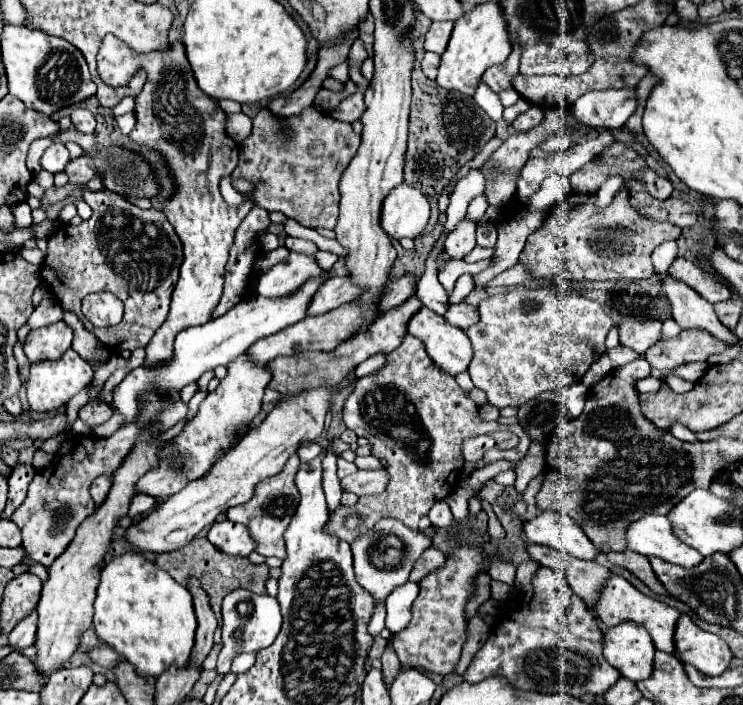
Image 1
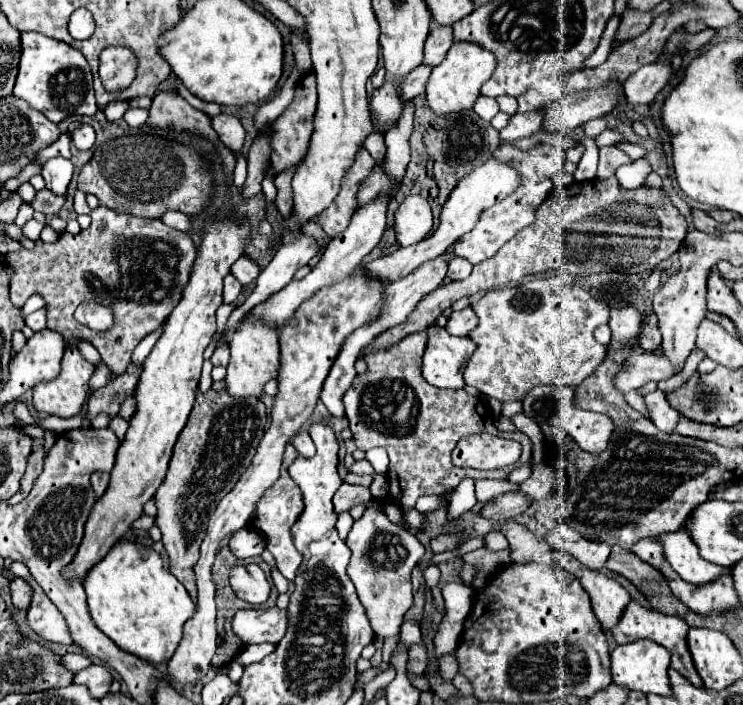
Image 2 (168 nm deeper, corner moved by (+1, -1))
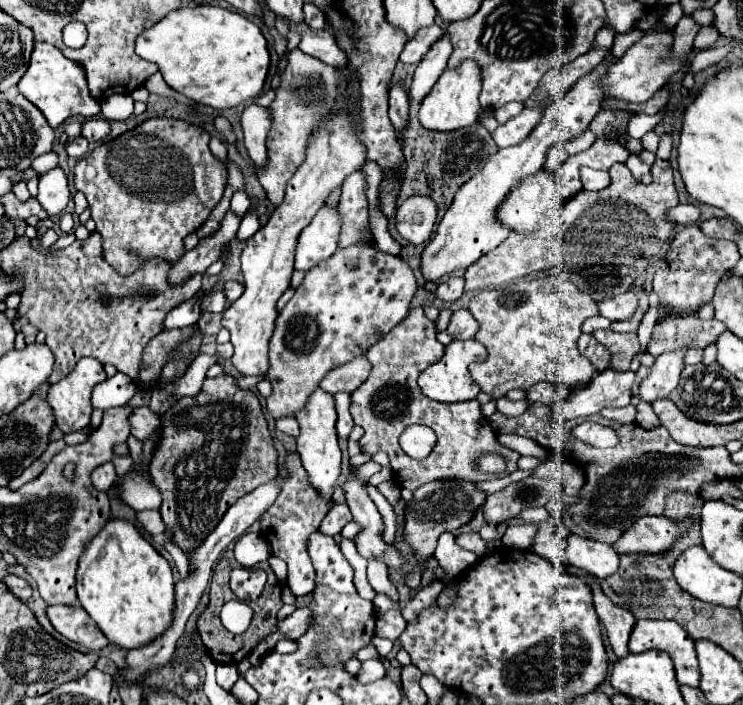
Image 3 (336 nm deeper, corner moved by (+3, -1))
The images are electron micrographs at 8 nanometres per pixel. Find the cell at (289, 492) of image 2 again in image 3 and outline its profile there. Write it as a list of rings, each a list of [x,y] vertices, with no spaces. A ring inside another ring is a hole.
[[[287,452],[283,470],[281,470],[281,474],[277,474],[277,482],[281,482],[279,496],[273,502],[273,506],[269,510],[265,510],[265,514],[261,514],[261,518],[259,518],[261,534],[269,542],[273,556],[281,558],[287,564],[287,568],[289,568],[287,586],[291,588],[291,592],[295,596],[303,596],[315,588],[315,582],[313,582],[315,570],[309,560],[305,544],[307,544],[309,534],[321,526],[321,520],[325,518],[325,514],[333,506],[333,502],[323,502],[321,496],[311,488],[297,452]]]

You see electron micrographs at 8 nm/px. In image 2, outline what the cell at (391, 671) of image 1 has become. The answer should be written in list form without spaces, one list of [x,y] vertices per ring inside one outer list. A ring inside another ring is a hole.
[[[367,506],[363,516],[353,524],[345,542],[351,548],[347,574],[357,588],[361,604],[367,608],[373,632],[381,638],[399,634],[403,616],[413,604],[411,570],[425,552],[423,544],[417,540],[417,536],[409,534],[401,526],[391,524],[383,512],[371,506]]]

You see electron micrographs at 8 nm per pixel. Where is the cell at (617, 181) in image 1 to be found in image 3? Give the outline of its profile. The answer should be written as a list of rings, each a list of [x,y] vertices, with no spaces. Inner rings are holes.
[[[631,154],[631,156],[629,156],[629,160],[625,162],[625,166],[629,168],[629,172],[633,174],[633,178],[635,178],[637,182],[641,182],[641,178],[643,178],[645,174],[649,174],[649,166],[647,166],[647,164],[643,164],[643,162],[639,160],[639,156],[637,156],[637,154]]]

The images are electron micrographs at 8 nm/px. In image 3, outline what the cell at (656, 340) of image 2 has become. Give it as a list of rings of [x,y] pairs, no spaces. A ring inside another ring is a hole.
[[[663,316],[655,324],[647,352],[657,358],[667,350],[675,350],[683,346],[705,348],[711,342],[715,342],[715,338],[721,332],[725,332],[725,324],[719,322],[717,318],[711,320],[691,318],[688,324],[688,317]]]

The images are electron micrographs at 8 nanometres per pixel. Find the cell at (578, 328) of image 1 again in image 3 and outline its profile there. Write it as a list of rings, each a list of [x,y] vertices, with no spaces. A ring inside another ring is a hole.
[[[551,274],[547,278],[509,284],[503,290],[481,290],[477,296],[471,298],[469,310],[479,322],[479,332],[475,334],[475,340],[479,340],[487,348],[487,360],[475,362],[469,372],[477,386],[481,386],[481,390],[493,400],[503,398],[513,388],[529,390],[537,382],[555,382],[573,388],[581,382],[589,382],[595,376],[591,362],[577,350],[577,338],[581,336],[581,324],[587,318],[597,316],[599,310],[597,302],[587,292],[581,292],[573,282]]]

